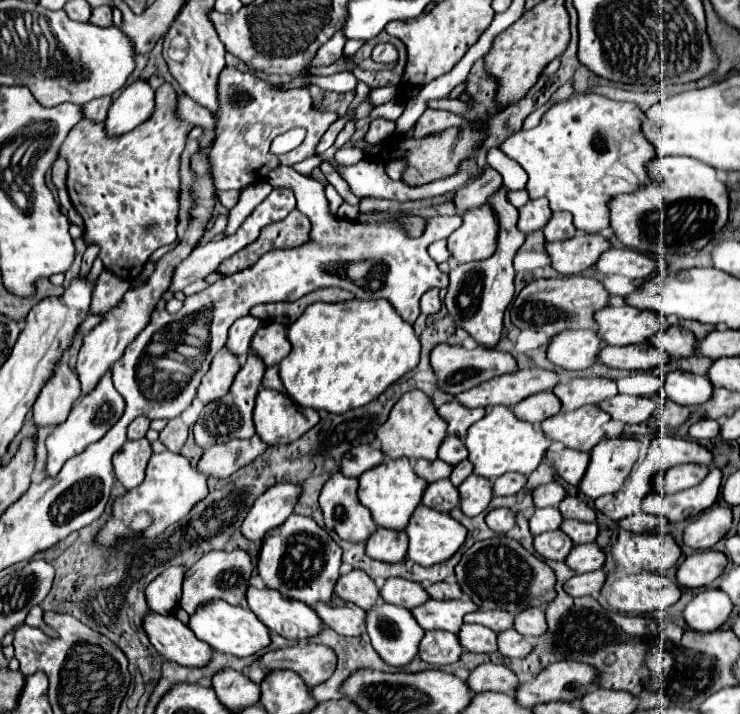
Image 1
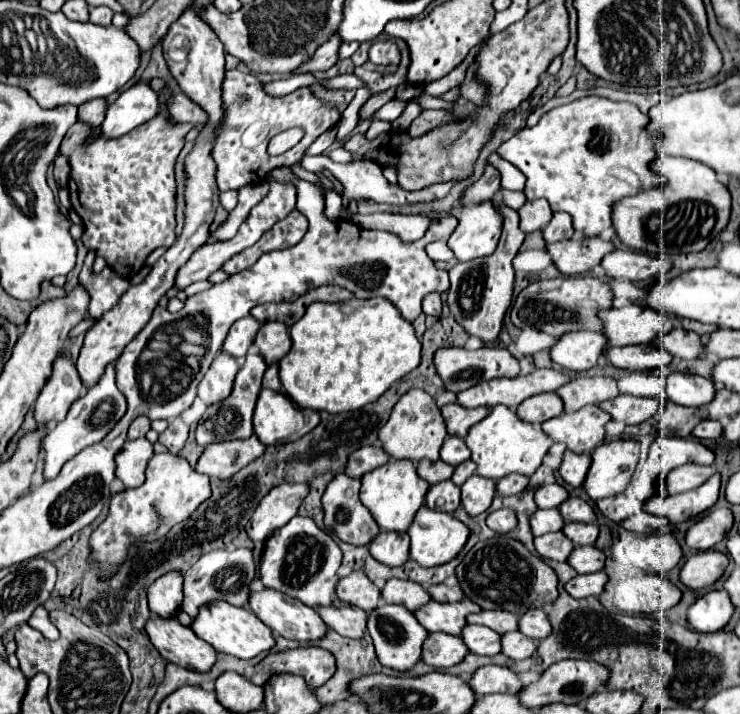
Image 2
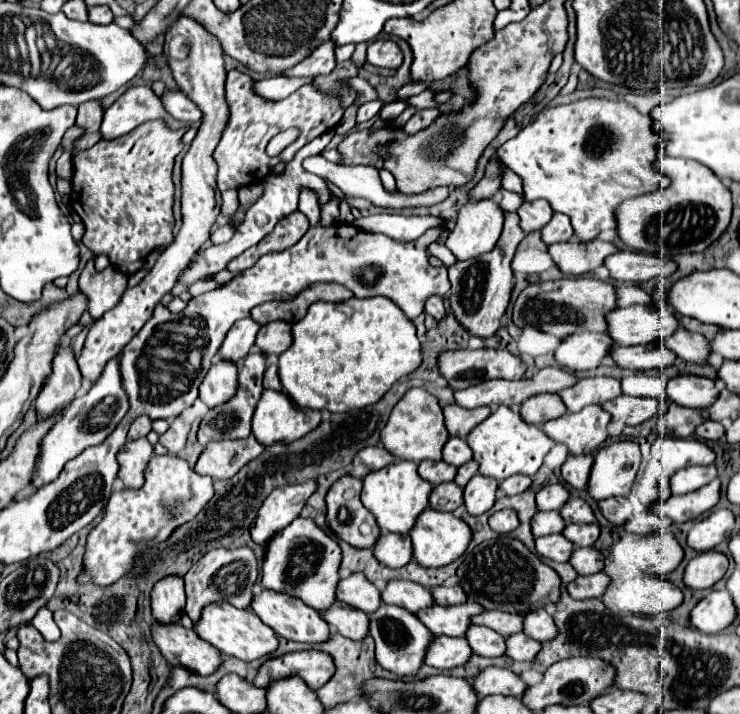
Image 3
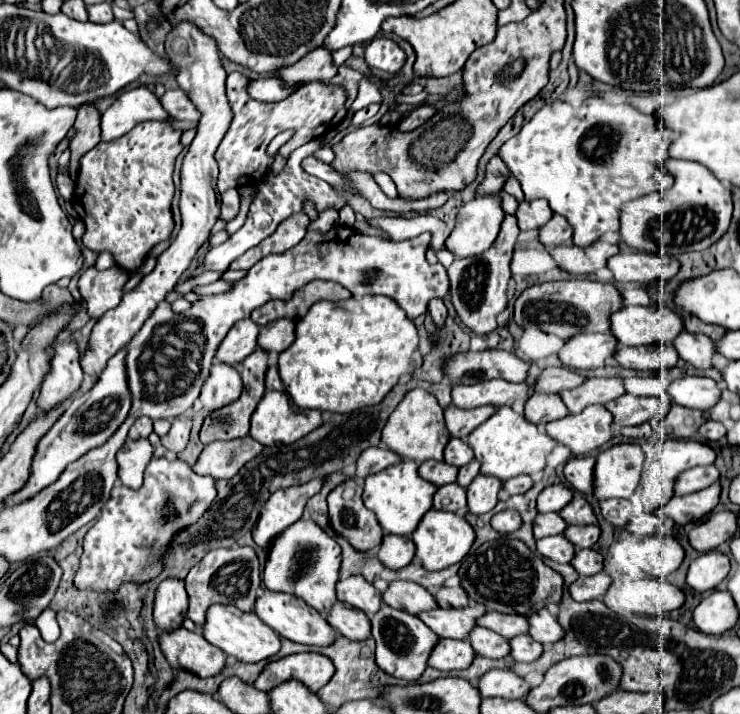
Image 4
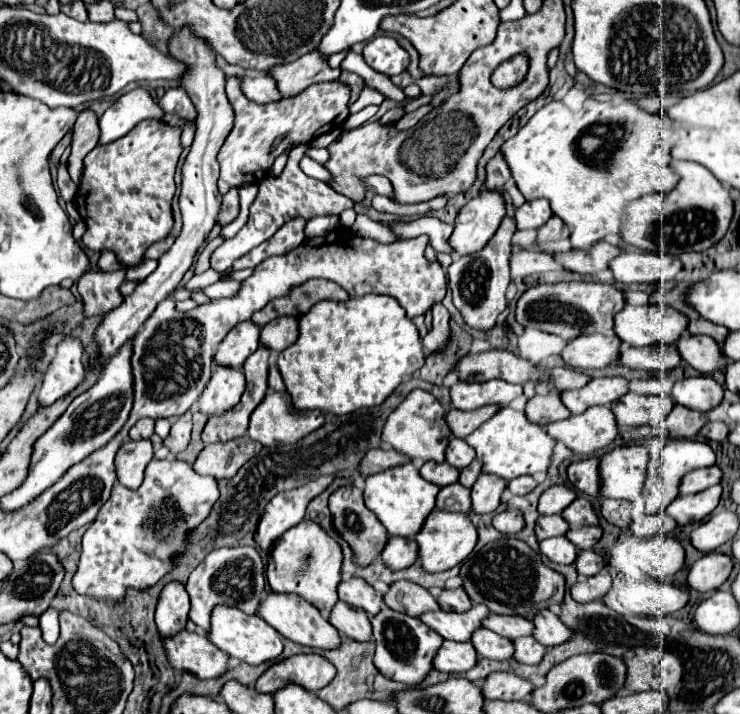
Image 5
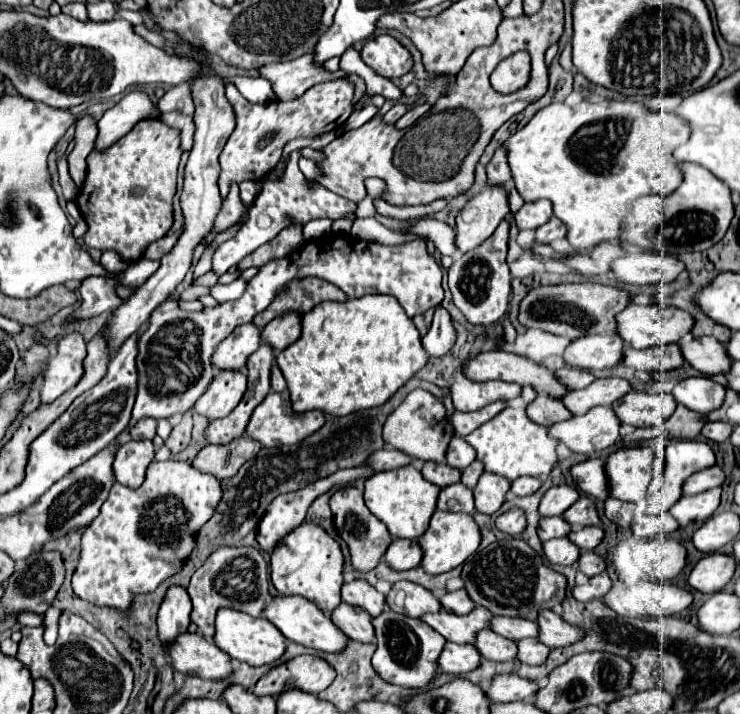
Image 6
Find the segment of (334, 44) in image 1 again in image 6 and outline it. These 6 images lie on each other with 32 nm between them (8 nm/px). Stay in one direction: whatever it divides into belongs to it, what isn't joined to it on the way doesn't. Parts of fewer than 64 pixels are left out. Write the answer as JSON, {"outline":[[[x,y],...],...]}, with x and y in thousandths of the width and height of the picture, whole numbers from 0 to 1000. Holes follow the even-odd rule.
{"outline":[[[411,76],[395,87],[362,90],[351,95],[351,104],[368,115],[376,140],[397,140],[424,118],[465,106],[459,98],[443,101],[438,90],[422,90],[422,76]]]}

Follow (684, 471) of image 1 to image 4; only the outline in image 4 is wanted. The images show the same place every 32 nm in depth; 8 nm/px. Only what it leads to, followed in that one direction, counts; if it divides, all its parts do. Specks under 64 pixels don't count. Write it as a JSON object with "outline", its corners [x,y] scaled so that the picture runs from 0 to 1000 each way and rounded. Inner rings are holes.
{"outline":[[[941,653],[941,655],[932,655],[930,661],[919,661],[911,678],[911,692],[914,695],[935,692],[935,689],[943,689],[946,683],[954,683],[957,678],[968,672],[970,672],[968,653]]]}

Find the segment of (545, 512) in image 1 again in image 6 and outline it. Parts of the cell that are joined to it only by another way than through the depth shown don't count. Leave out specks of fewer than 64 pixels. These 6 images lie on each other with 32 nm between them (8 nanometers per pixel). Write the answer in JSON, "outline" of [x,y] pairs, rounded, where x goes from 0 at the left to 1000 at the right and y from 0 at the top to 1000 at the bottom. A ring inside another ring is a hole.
{"outline":[[[741,723],[741,725],[730,725],[727,734],[727,751],[730,756],[743,756],[743,754],[759,754],[768,751],[770,745],[770,734],[759,725],[759,723]]]}

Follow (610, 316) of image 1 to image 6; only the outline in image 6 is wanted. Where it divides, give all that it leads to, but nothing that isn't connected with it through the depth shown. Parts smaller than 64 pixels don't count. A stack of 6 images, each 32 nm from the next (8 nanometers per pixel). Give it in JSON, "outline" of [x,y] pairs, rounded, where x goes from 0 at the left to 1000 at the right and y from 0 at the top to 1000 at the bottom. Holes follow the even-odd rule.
{"outline":[[[849,426],[849,431],[843,431],[843,437],[832,440],[832,451],[835,451],[835,471],[841,476],[846,476],[846,482],[854,482],[854,487],[878,487],[878,485],[897,485],[897,482],[908,482],[916,479],[924,468],[932,465],[938,448],[930,437],[922,437],[911,429],[892,429],[892,426],[881,426],[881,429],[859,429],[859,426]]]}

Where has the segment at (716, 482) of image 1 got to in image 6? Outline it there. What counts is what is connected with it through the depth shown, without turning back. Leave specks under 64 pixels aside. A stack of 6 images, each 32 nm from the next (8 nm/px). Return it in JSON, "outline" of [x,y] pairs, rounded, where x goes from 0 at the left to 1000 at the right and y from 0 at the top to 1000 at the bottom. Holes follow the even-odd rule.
{"outline":[[[962,683],[957,689],[941,692],[941,695],[919,697],[905,711],[905,720],[916,728],[916,734],[922,739],[930,737],[932,731],[949,731],[957,723],[962,723],[962,717],[970,711],[970,706],[973,706],[973,689],[976,689],[976,683]]]}

